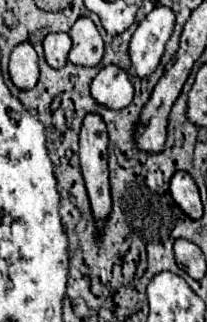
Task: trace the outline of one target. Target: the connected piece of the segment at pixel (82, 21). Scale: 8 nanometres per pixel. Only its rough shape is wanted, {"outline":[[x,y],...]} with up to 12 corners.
{"outline":[[88,17],[70,29],[68,61],[94,67],[104,55],[104,41]]}

